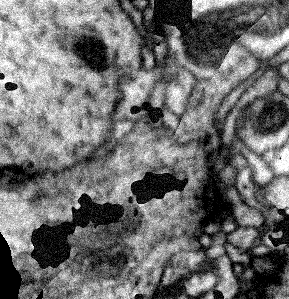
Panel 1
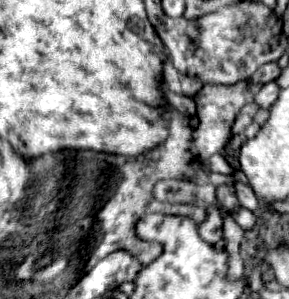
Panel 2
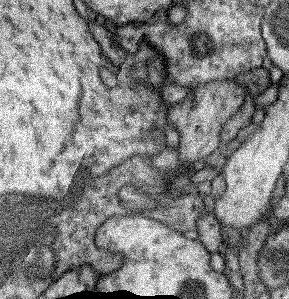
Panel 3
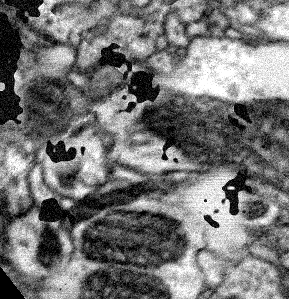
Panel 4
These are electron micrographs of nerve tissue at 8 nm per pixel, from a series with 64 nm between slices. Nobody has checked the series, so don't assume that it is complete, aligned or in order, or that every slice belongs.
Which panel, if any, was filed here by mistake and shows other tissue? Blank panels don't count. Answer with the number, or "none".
4

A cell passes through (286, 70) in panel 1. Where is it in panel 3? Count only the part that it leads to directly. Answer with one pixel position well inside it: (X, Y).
(258, 80)

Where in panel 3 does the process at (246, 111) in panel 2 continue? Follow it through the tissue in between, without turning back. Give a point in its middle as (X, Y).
(231, 129)

